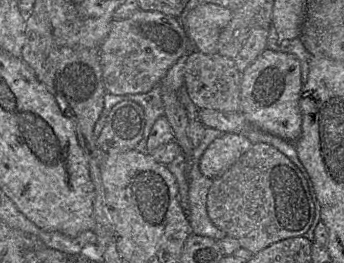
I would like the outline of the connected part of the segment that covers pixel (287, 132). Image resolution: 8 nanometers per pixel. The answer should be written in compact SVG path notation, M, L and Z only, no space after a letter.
M265 49L241 73L240 110L248 123L259 130L295 144L301 134L299 95L300 65L295 56Z

